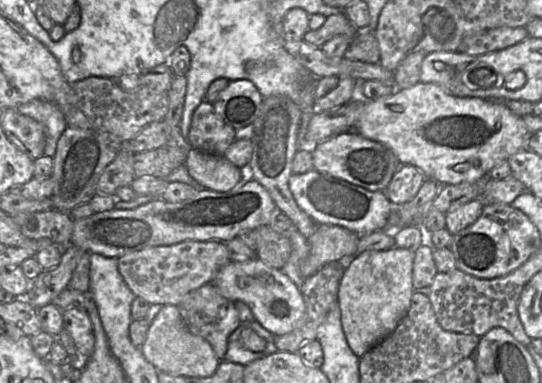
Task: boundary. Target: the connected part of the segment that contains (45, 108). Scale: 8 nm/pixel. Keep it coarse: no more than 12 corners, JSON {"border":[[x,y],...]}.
{"border":[[44,100],[16,109],[43,125],[44,156],[53,157],[68,127],[62,110]]}

